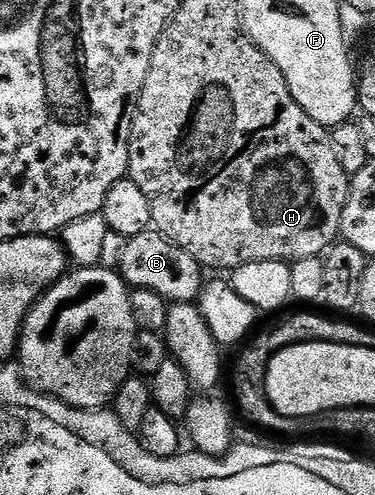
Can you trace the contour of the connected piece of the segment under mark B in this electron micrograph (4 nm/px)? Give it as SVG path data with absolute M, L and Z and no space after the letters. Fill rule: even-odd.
M148 229L130 236L119 251L117 270L123 276L123 282L132 288L153 289L160 297L173 303L195 303L205 286L205 268L193 257L185 253L181 245L171 239L164 239L160 231Z

